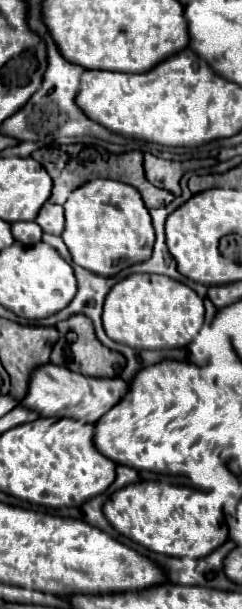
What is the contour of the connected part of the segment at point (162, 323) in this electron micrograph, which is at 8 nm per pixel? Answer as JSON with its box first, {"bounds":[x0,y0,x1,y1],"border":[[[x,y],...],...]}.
{"bounds":[102,273,204,349],"border":[[[134,273],[110,289],[102,321],[110,339],[134,349],[184,347],[198,335],[204,323],[204,303],[188,285],[172,277]]]}

